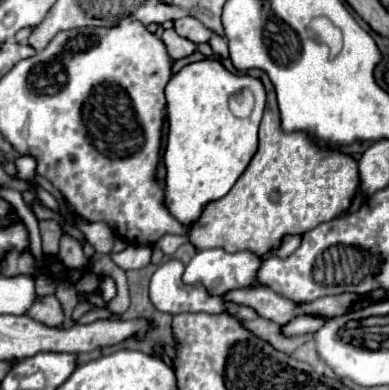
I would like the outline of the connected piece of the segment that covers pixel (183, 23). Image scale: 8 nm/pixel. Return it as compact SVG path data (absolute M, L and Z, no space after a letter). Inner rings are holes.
M195 17L175 19L173 25L175 25L175 31L177 31L181 37L185 37L185 39L189 39L189 41L193 41L193 43L207 43L209 37L211 37L211 31L209 31L207 27L203 27Z

